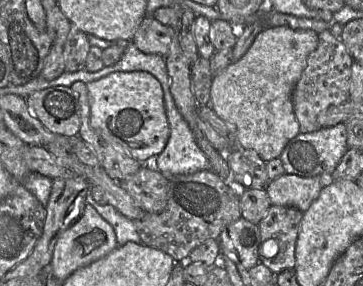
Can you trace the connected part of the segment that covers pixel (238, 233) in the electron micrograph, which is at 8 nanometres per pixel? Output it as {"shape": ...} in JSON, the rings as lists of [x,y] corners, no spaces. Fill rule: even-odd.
{"shape":[[[240,217],[229,224],[217,239],[220,245],[220,258],[226,256],[250,270],[259,263],[260,229]]]}

